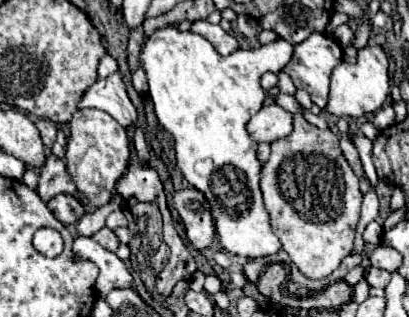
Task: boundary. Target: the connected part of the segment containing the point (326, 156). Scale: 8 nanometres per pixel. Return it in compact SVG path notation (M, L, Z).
M277 94L275 102L293 114L293 132L271 144L271 156L261 168L263 204L269 212L273 234L281 240L291 262L305 278L321 280L353 250L363 198L359 178L341 154L337 134L309 124L293 96Z

